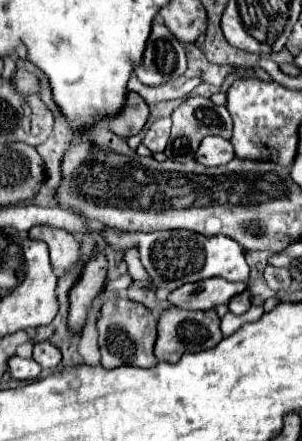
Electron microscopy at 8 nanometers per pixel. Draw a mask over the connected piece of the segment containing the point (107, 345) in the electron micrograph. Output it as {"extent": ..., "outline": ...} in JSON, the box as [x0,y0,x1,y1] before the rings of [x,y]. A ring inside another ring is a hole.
{"extent":[98,299,156,369],"outline":[[[128,299],[106,301],[98,319],[98,347],[102,353],[102,367],[112,369],[120,365],[132,365],[148,369],[156,363],[154,341],[156,341],[156,319],[144,305]]]}

